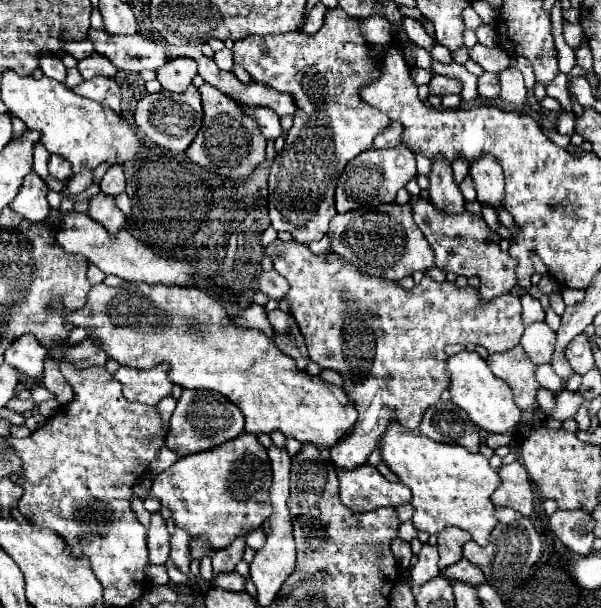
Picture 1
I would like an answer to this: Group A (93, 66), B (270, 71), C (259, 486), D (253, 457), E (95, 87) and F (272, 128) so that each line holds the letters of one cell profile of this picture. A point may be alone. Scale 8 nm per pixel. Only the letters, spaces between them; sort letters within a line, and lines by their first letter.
A
B
C D
E
F

